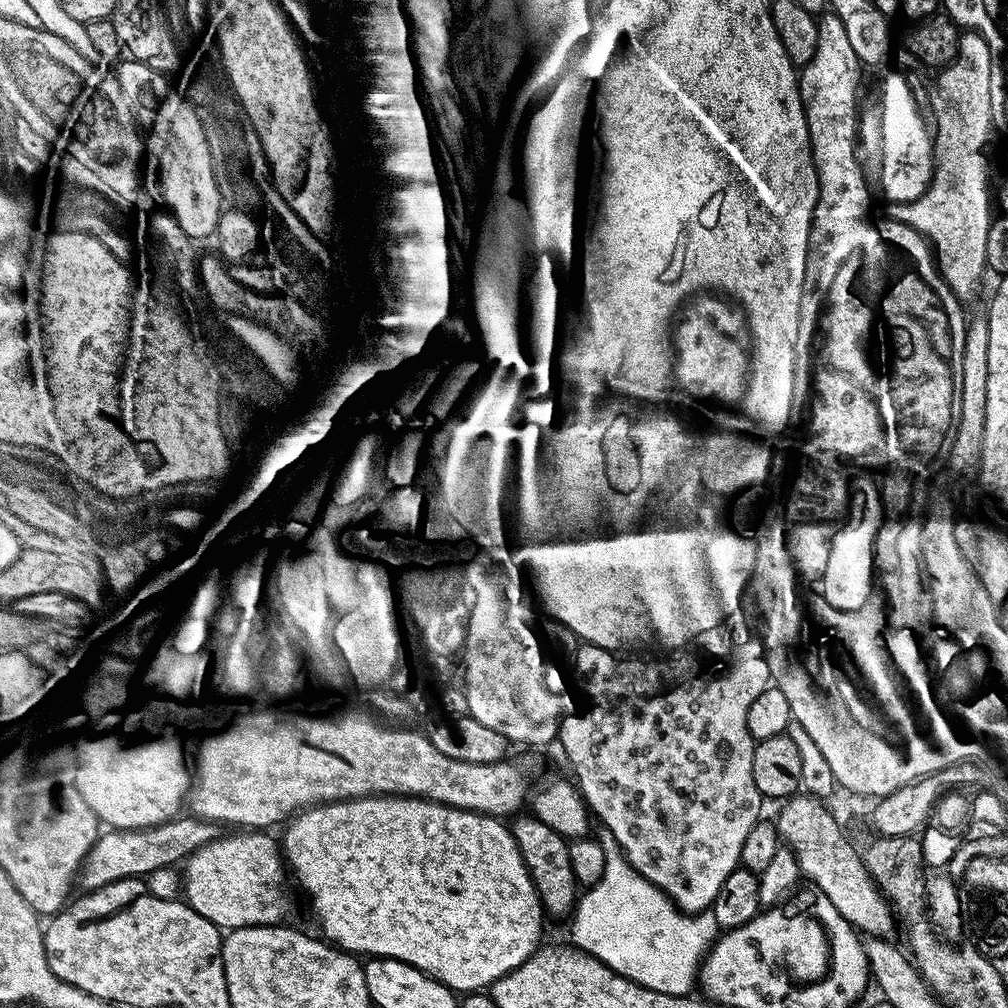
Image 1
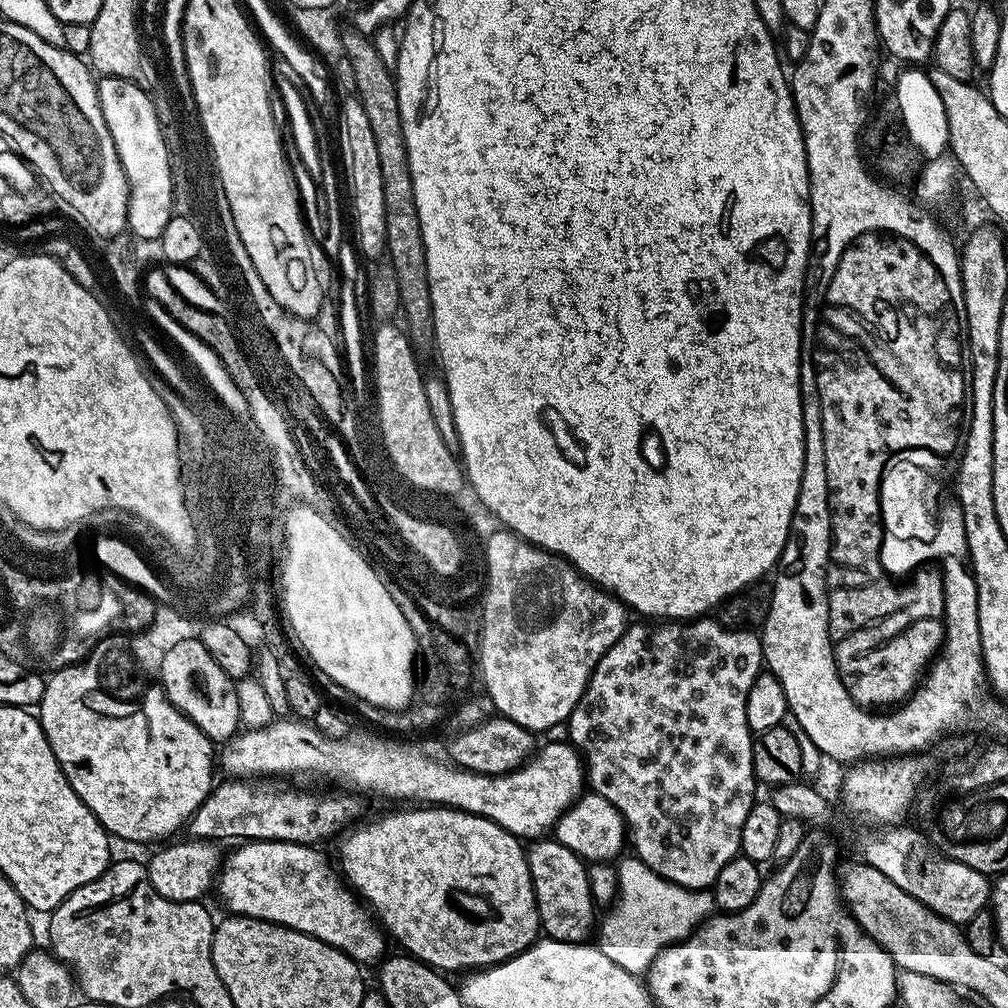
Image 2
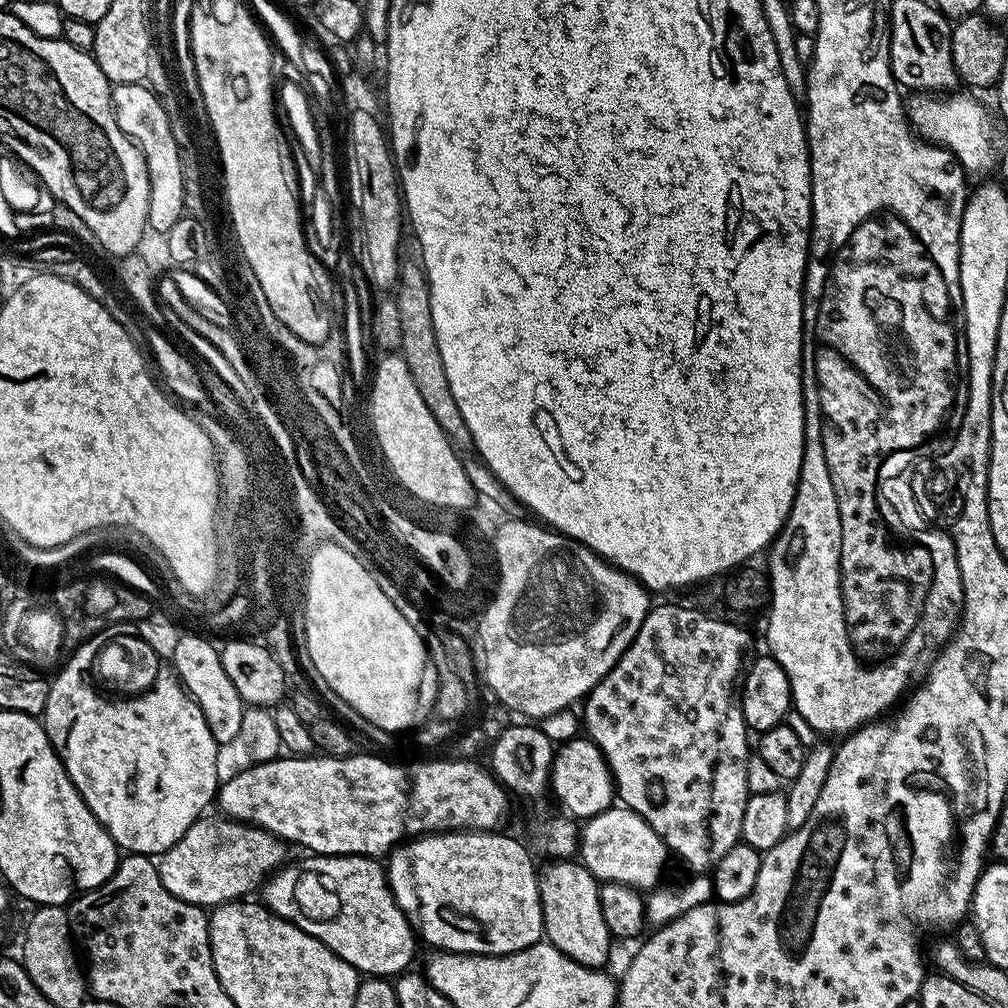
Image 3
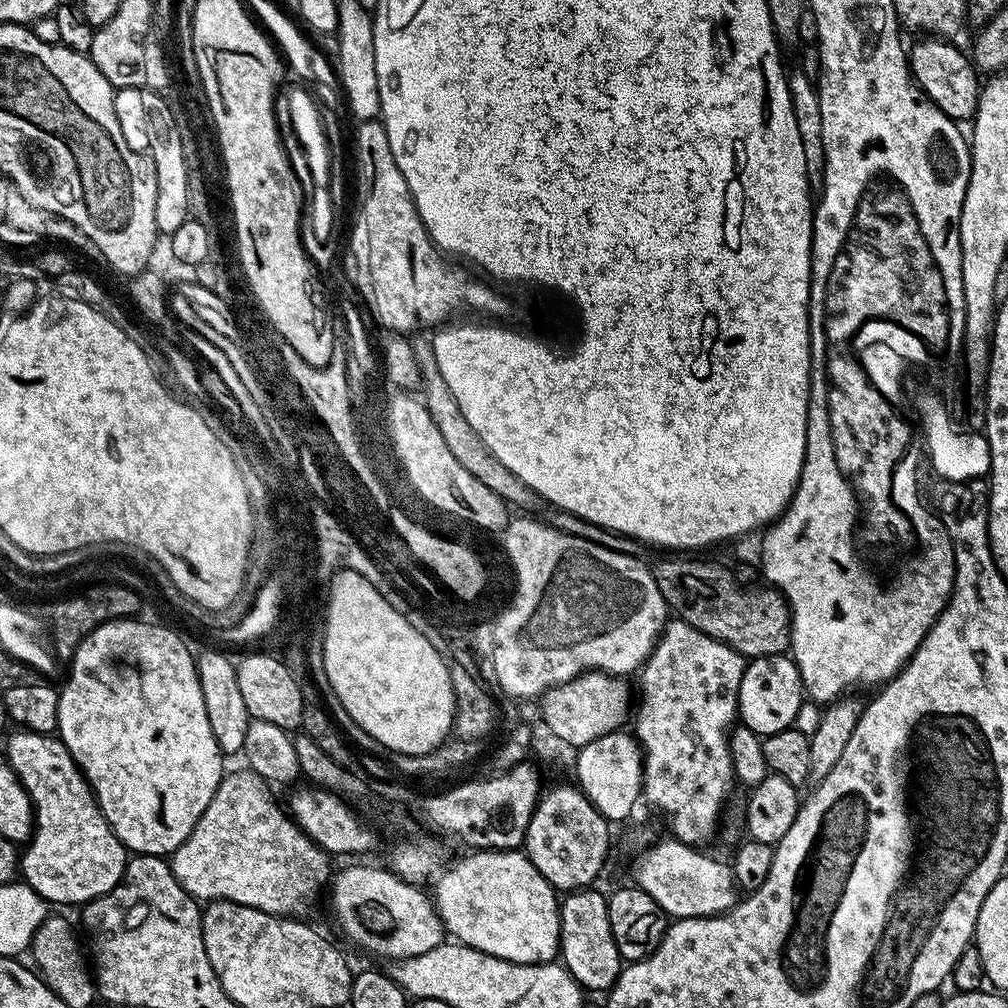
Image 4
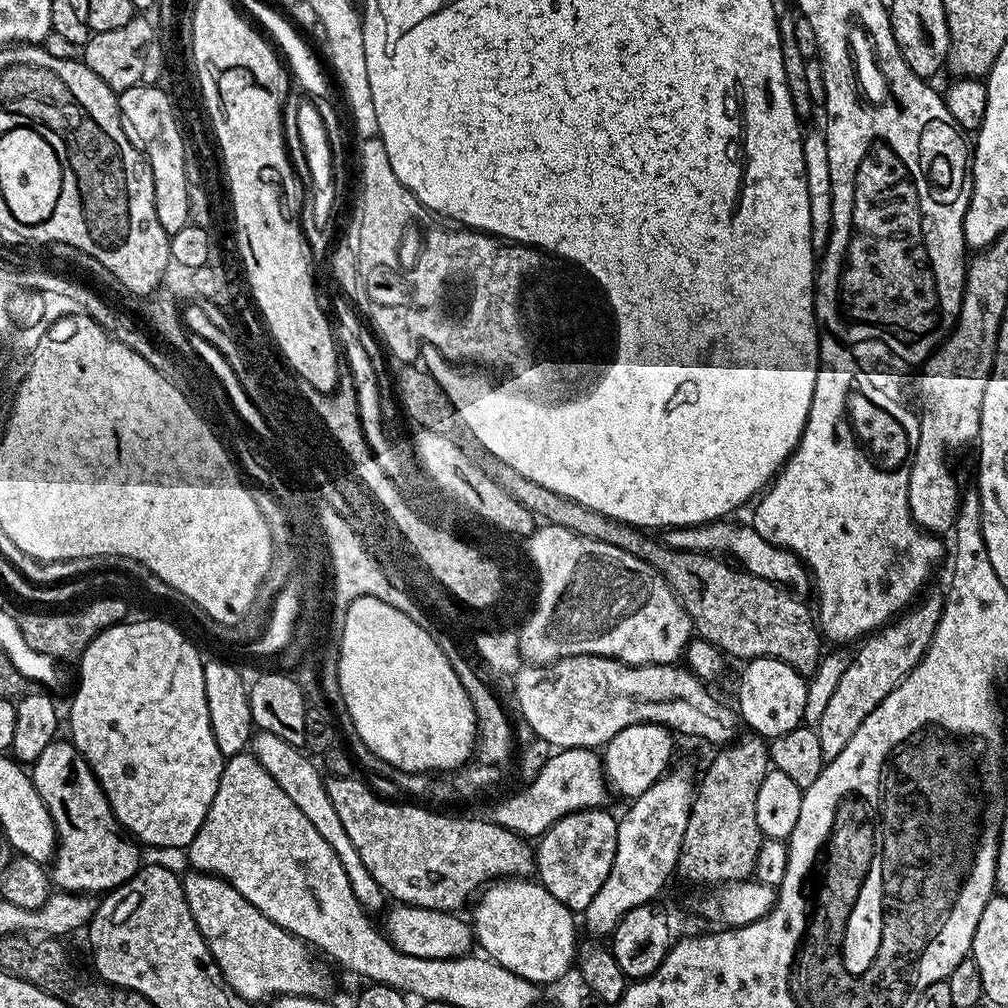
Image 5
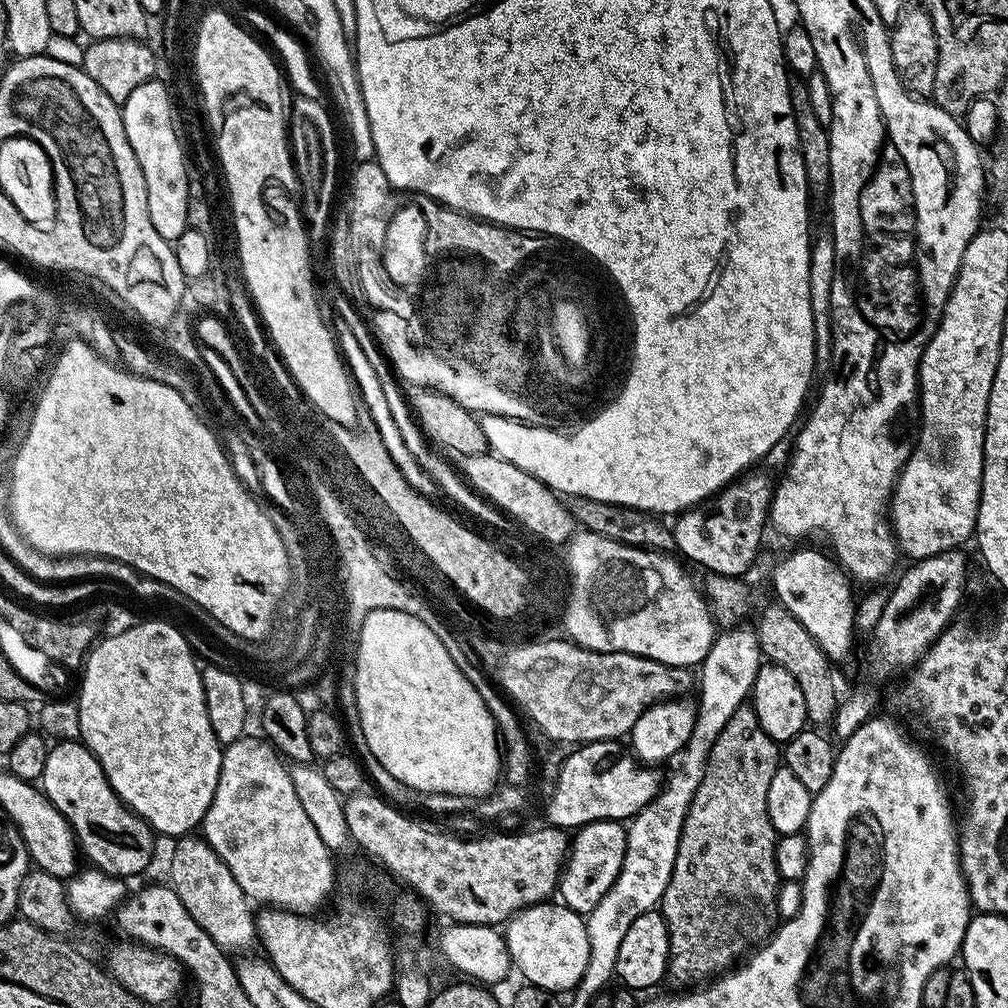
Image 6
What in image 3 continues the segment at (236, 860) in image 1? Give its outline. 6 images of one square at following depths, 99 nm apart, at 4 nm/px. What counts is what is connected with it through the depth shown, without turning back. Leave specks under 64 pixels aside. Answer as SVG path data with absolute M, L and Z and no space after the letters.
M371 856L305 857L297 864L285 863L265 879L264 907L318 938L365 977L396 978L411 969L418 933L388 886L385 865Z

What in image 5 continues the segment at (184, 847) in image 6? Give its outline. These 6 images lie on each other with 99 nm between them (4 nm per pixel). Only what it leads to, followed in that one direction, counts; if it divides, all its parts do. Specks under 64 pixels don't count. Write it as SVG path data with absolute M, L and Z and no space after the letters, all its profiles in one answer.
M195 870L189 871L189 876L183 877L182 883L184 885L184 901L190 906L190 914L194 914L194 922L198 926L198 930L202 934L202 938L206 942L206 946L210 950L212 957L216 959L216 965L220 967L220 973L224 976L225 982L235 990L235 992L241 996L244 1000L250 1000L253 1002L259 1002L259 1000L265 1000L265 1002L271 1001L277 996L315 996L317 998L331 997L332 992L332 972L327 968L327 963L319 964L312 955L314 955L313 949L304 941L299 940L298 937L290 935L289 932L282 926L278 926L274 922L270 922L266 918L266 914L262 914L262 910L258 910L250 902L246 902L246 898L242 898L242 894L238 894L238 890L234 890L234 886L230 886L221 876L212 876L209 872L197 872Z

